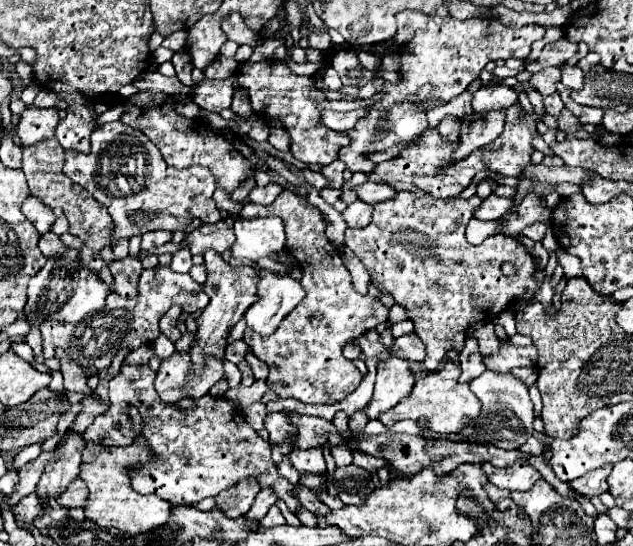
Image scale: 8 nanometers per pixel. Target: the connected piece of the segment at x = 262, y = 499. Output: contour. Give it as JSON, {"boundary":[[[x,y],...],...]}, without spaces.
{"boundary":[[[269,487],[261,489],[259,495],[255,497],[255,503],[253,503],[251,511],[247,513],[247,517],[249,517],[249,519],[255,519],[255,521],[261,521],[261,519],[265,517],[265,513],[269,511],[269,507],[271,507],[275,501],[277,501],[277,495],[273,493],[273,489],[269,489]]]}

